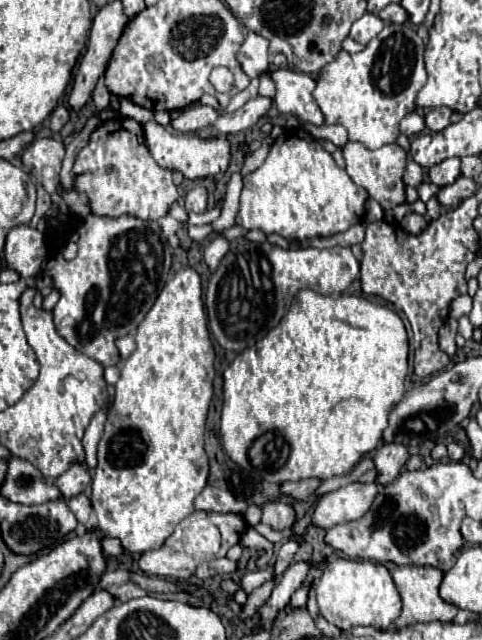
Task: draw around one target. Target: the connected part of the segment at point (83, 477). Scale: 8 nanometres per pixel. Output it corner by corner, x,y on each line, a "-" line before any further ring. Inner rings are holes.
76,463
56,479
56,485
58,485
62,497
72,499
72,497
80,495
82,491
86,491
86,487
90,485
90,473
88,473
86,465

